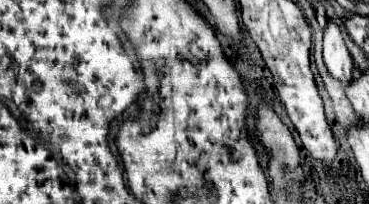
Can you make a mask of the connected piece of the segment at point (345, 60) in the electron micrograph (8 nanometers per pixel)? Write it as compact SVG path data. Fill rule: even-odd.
M328 19L328 25L324 29L324 63L332 77L342 81L344 85L352 79L352 57L344 45L344 37L340 33L340 27Z

